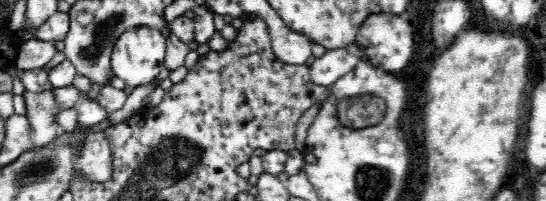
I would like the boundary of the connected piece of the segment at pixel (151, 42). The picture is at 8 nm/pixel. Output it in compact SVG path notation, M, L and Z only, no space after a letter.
M142 26L132 28L121 35L112 50L111 66L116 77L124 80L125 85L135 88L150 84L166 69L166 36L158 28Z

